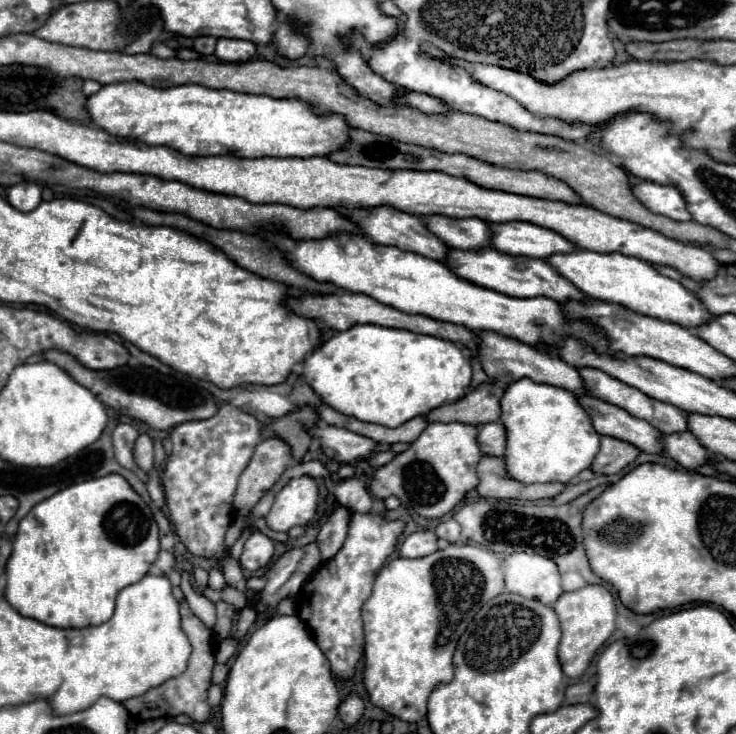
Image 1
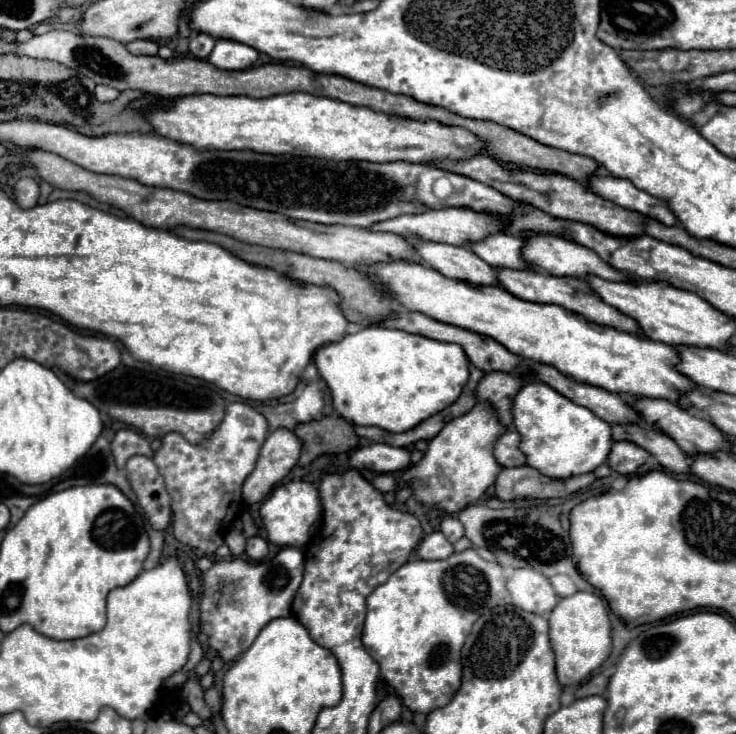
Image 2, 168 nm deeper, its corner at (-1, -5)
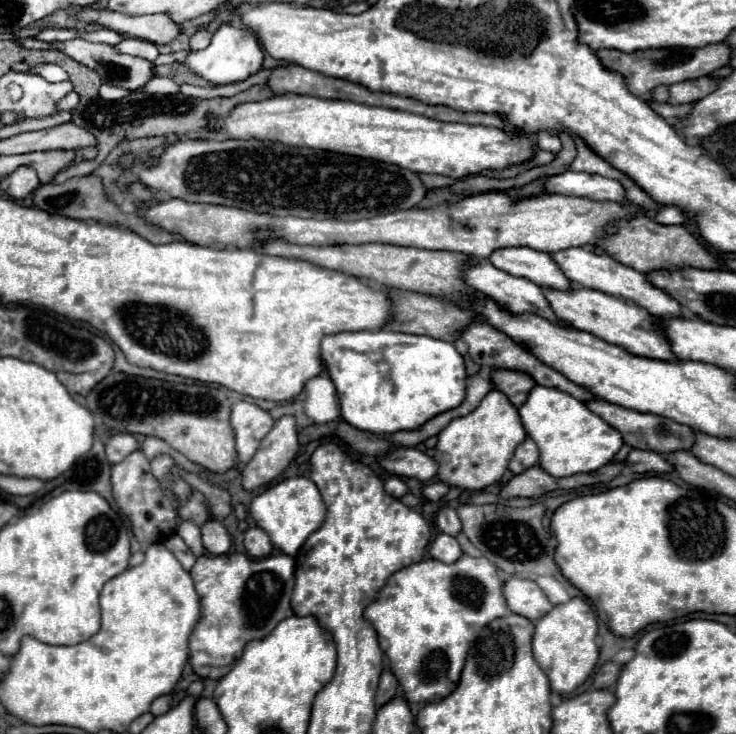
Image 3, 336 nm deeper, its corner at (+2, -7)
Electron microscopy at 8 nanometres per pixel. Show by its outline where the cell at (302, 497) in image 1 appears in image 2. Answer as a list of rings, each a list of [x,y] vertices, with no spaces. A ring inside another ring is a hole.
[[[290,480],[276,486],[270,496],[260,506],[260,520],[266,528],[268,540],[278,546],[294,546],[300,548],[310,540],[310,530],[320,518],[320,498],[318,490],[304,480]]]

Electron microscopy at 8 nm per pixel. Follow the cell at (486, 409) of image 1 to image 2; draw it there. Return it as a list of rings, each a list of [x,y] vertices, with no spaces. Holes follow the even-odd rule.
[[[492,372],[486,374],[478,388],[476,396],[478,400],[486,400],[492,404],[492,408],[498,412],[498,418],[502,424],[512,426],[512,402],[518,390],[522,388],[522,378],[514,374],[504,374],[504,372]]]

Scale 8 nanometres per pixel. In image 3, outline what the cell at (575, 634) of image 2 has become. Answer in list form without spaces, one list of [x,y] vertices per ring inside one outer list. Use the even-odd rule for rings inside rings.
[[[571,598],[567,604],[557,604],[549,614],[545,614],[535,624],[533,656],[547,674],[551,682],[551,690],[559,694],[567,694],[589,678],[589,674],[593,672],[599,660],[599,648],[595,644],[597,632],[599,628],[597,628],[595,612],[583,598]]]

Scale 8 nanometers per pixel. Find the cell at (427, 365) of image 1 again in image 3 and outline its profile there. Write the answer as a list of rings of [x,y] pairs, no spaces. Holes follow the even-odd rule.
[[[391,330],[341,332],[323,338],[321,356],[337,388],[343,420],[365,432],[393,434],[399,430],[415,430],[433,416],[457,408],[465,398],[465,364],[453,342]]]

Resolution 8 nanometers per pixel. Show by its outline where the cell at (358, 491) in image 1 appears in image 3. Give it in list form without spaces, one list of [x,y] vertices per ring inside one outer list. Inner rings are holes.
[[[391,476],[391,478],[385,480],[385,492],[389,496],[393,496],[393,498],[401,498],[403,494],[407,494],[407,486],[405,486],[405,482],[401,478]]]

